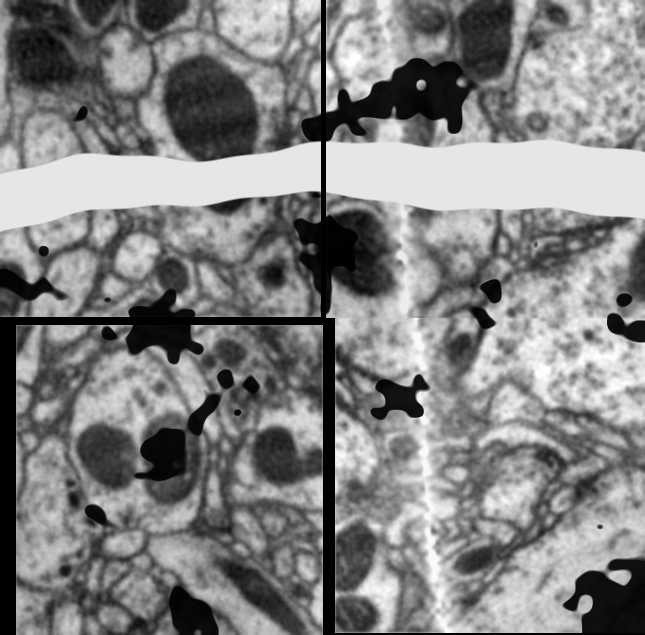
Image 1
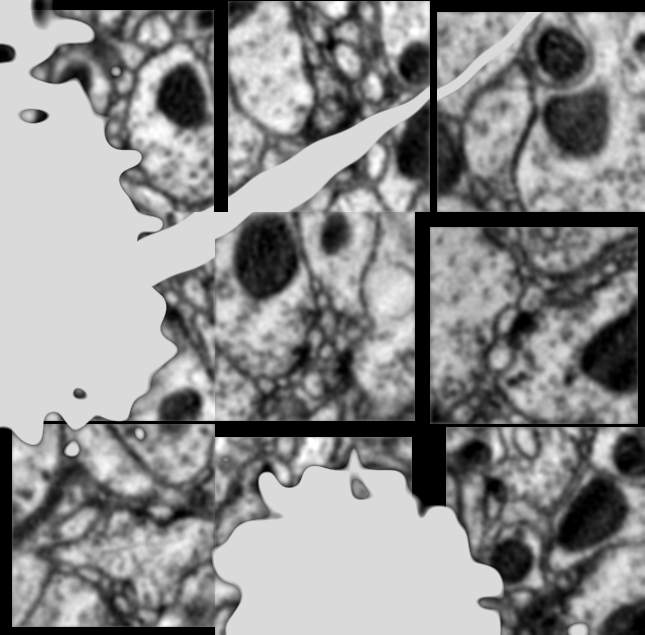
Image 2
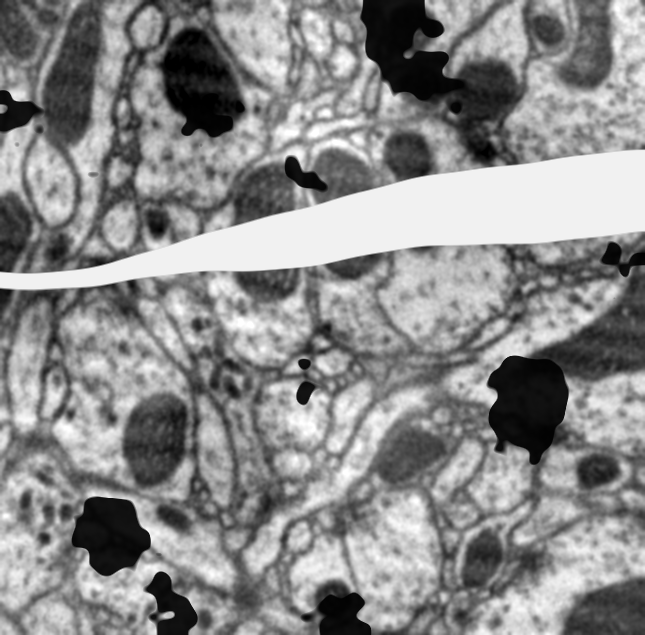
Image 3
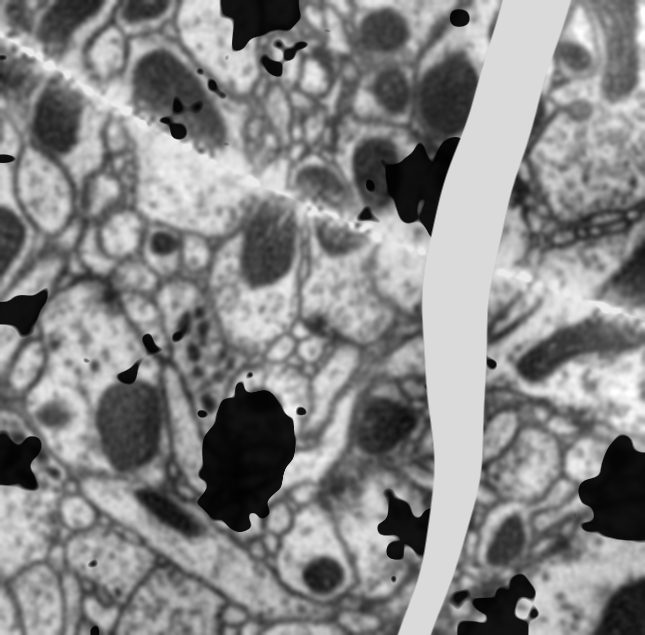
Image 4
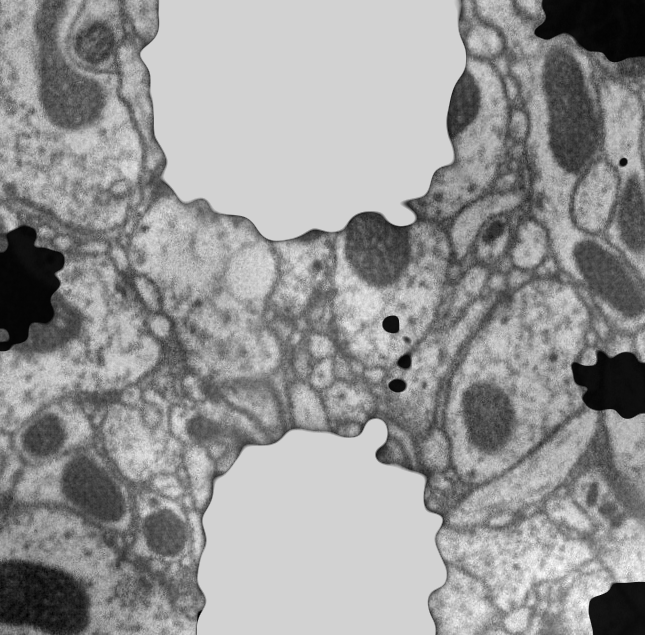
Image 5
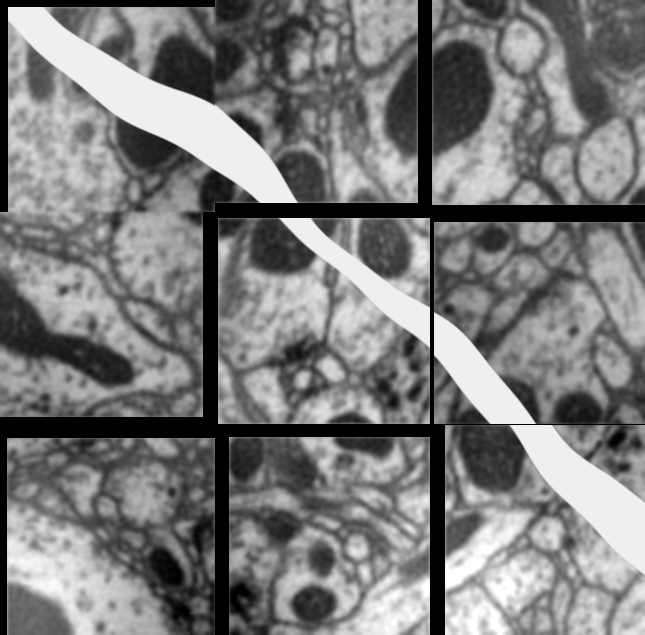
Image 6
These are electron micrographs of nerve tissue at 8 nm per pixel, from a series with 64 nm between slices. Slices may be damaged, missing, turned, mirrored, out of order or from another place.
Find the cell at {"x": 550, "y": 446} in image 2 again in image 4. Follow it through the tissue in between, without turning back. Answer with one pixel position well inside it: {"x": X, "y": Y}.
{"x": 524, "y": 471}

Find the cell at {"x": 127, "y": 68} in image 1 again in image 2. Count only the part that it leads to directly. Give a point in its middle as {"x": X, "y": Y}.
{"x": 155, "y": 35}

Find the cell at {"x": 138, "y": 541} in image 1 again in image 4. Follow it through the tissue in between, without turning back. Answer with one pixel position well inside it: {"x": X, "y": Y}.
{"x": 77, "y": 513}

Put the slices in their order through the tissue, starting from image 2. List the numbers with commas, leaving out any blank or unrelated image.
2, 5, 3, 4, 6, 1

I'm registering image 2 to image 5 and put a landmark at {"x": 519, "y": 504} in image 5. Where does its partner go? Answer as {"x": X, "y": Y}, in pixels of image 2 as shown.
{"x": 141, "y": 503}

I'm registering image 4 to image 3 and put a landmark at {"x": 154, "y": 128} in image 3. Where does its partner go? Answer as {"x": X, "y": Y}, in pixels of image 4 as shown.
{"x": 152, "y": 150}

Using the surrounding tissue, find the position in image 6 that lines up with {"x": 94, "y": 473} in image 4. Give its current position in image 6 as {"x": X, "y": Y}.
{"x": 531, "y": 492}

